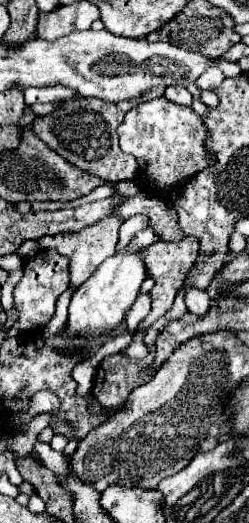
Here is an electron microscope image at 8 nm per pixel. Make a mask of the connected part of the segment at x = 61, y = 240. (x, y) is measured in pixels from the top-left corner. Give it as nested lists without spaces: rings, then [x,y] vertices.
[[[106,218],[106,222],[98,222],[98,226],[90,226],[86,230],[80,230],[80,232],[74,232],[74,234],[58,234],[58,236],[44,236],[38,240],[41,250],[53,249],[59,253],[70,253],[70,265],[69,272],[72,282],[70,282],[70,288],[78,288],[82,282],[86,282],[90,278],[90,274],[108,258],[116,252],[116,244],[118,244],[118,230],[120,230],[120,224],[124,222],[126,218]]]

